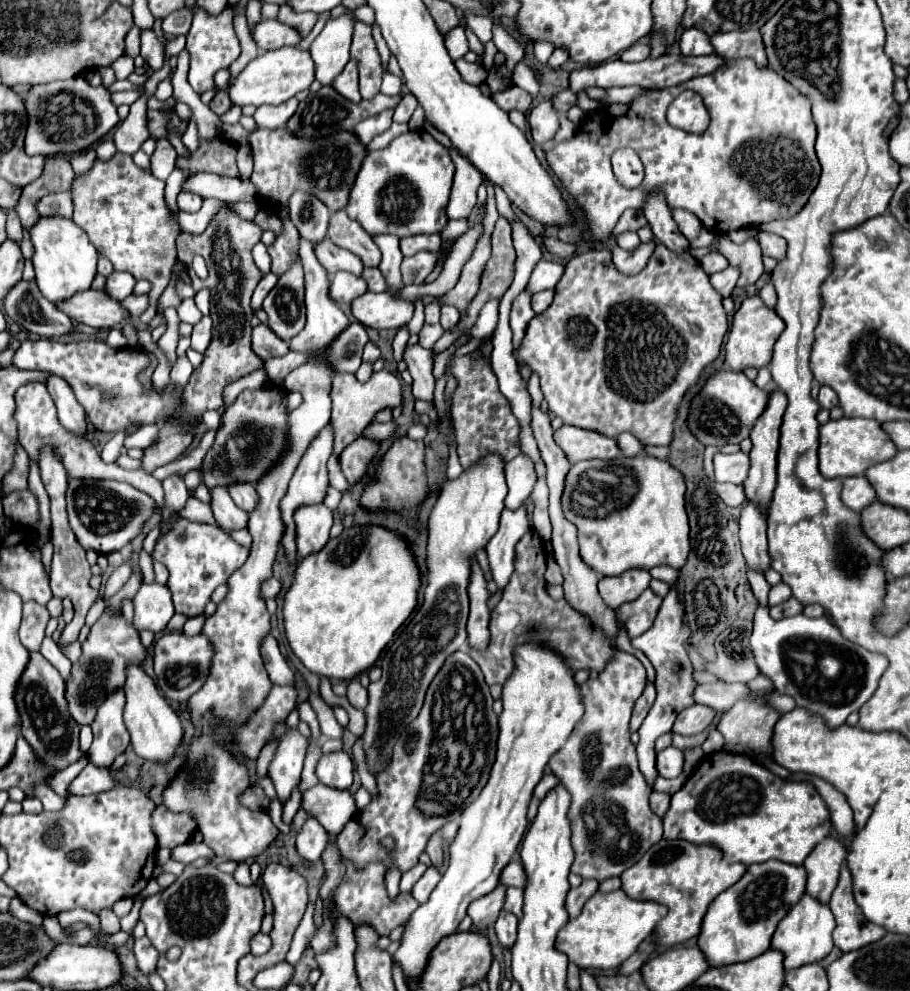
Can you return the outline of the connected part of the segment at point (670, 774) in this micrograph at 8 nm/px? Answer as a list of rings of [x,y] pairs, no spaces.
[[[668,746],[662,752],[658,752],[656,768],[658,768],[662,778],[676,778],[682,772],[682,764],[684,764],[684,752],[682,750]]]

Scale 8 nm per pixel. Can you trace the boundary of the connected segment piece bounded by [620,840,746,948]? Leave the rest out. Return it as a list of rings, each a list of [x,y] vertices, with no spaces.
[[[660,840],[656,842],[642,860],[620,874],[622,890],[634,900],[650,900],[664,904],[668,914],[658,924],[650,940],[656,946],[670,948],[682,944],[700,934],[702,918],[710,902],[742,878],[746,872],[744,864],[728,864],[722,860],[722,854],[714,846],[696,846],[686,840]]]

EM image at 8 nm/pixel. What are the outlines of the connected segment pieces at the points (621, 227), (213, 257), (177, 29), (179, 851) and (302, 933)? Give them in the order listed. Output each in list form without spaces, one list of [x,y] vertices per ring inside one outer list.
[[[626,210],[624,214],[622,214],[622,218],[620,218],[620,222],[616,224],[616,228],[614,228],[614,236],[618,236],[618,234],[622,234],[622,232],[636,232],[636,230],[640,230],[642,226],[648,226],[646,224],[646,216],[642,216],[642,214],[638,214],[636,210]]]
[[[222,208],[222,212],[218,212],[218,216],[214,216],[214,220],[210,220],[208,228],[200,236],[182,234],[176,240],[178,256],[200,254],[200,256],[204,256],[204,260],[208,264],[210,276],[206,280],[202,280],[198,286],[210,288],[210,316],[214,320],[214,328],[212,328],[212,344],[208,346],[202,364],[192,372],[190,382],[182,390],[184,406],[182,406],[180,418],[160,426],[158,444],[144,450],[142,464],[148,474],[154,468],[168,464],[168,462],[176,460],[178,456],[182,456],[182,452],[192,444],[192,438],[194,438],[194,434],[190,434],[192,430],[188,430],[188,424],[200,420],[206,410],[224,406],[222,390],[228,384],[232,384],[232,382],[240,380],[242,376],[250,374],[252,370],[258,370],[264,366],[264,362],[250,348],[250,330],[252,330],[250,318],[254,316],[252,308],[250,308],[250,298],[252,298],[254,288],[258,286],[258,282],[264,276],[252,260],[252,248],[256,242],[260,242],[260,236],[262,236],[262,230],[252,220],[242,220],[236,212],[226,212]]]
[[[182,6],[182,10],[164,18],[162,30],[164,34],[186,36],[190,30],[190,24],[192,24],[192,12],[188,10],[188,6]]]
[[[190,842],[190,844],[182,844],[182,846],[174,848],[170,852],[170,858],[176,862],[182,862],[182,864],[192,864],[198,858],[214,858],[214,852],[204,842],[202,844]]]
[[[310,902],[310,904],[308,904],[308,908],[306,908],[306,912],[304,912],[304,918],[300,920],[300,926],[298,926],[298,930],[296,930],[296,934],[294,934],[292,948],[290,948],[288,956],[286,956],[286,962],[290,962],[292,966],[300,960],[302,952],[308,948],[308,942],[310,942],[312,934],[316,932],[314,912],[316,912],[316,906]]]

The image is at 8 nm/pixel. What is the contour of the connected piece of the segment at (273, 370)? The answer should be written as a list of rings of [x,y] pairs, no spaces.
[[[288,352],[286,356],[266,360],[266,370],[268,370],[270,380],[282,382],[284,376],[286,376],[288,372],[292,372],[294,368],[298,368],[300,364],[304,364],[304,360],[306,360],[306,356],[302,356],[302,354],[298,354],[298,352]]]

